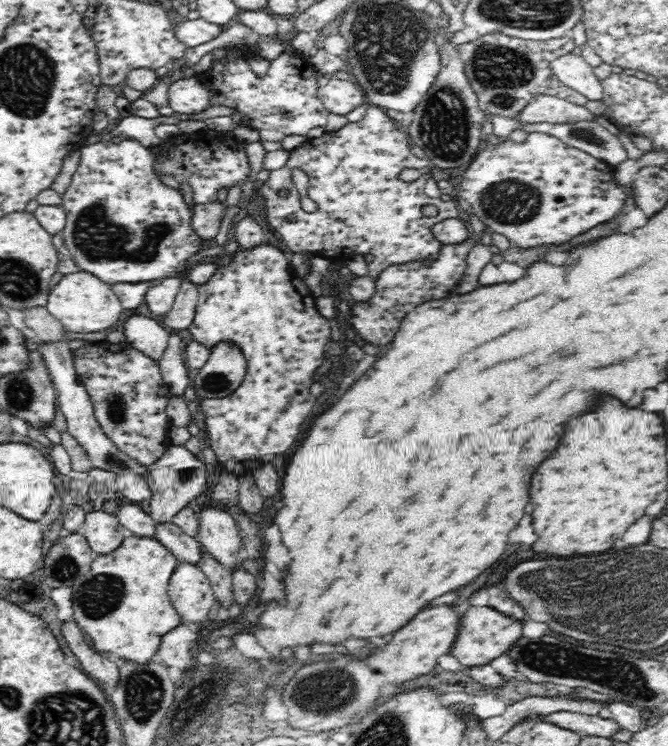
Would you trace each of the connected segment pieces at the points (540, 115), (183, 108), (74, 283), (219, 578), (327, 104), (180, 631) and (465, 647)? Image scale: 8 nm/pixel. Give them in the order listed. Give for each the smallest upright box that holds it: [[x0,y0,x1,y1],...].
[[516,95,597,124],[168,78,210,114],[46,271,123,332],[198,547,233,608],[317,79,366,115],[155,624,196,670],[451,606,525,667]]

